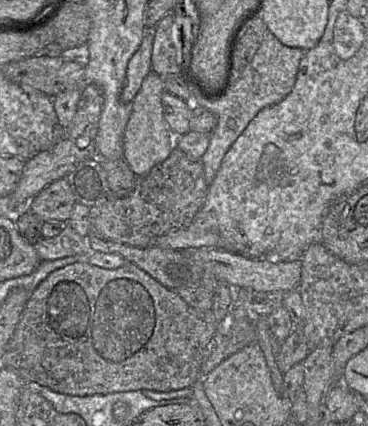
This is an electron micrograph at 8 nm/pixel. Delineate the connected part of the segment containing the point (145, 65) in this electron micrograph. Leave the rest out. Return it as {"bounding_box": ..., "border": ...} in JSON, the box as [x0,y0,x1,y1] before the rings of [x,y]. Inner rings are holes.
{"bounding_box":[120,28,155,103],"border":[[[148,28],[142,38],[142,42],[128,62],[125,81],[120,94],[124,103],[131,103],[139,91],[144,78],[152,71],[151,55],[155,28]]]}

